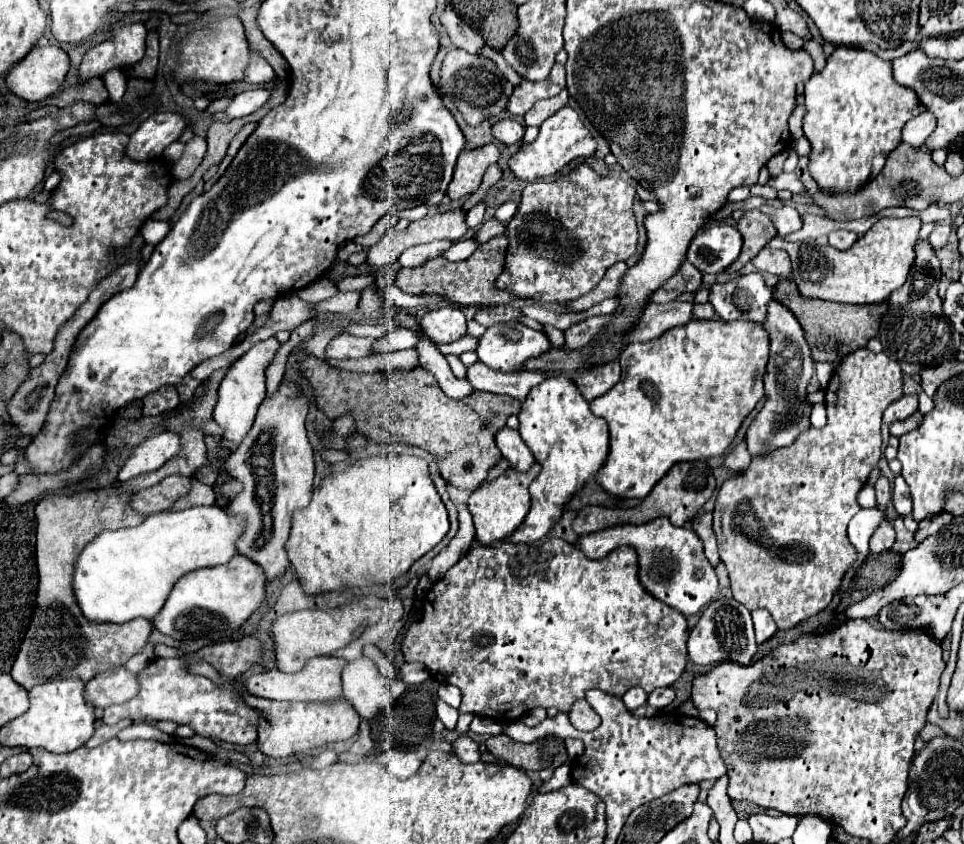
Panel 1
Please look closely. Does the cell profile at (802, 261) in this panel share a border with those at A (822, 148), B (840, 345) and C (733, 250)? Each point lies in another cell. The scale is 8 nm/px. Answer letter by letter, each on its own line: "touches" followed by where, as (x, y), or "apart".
A: apart
B: touches (831, 301)
C: apart

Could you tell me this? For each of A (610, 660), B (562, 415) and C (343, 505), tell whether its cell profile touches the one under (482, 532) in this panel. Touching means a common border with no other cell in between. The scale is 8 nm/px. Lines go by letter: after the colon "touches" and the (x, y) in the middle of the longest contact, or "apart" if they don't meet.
A: touches (486, 545)
B: touches (530, 499)
C: apart

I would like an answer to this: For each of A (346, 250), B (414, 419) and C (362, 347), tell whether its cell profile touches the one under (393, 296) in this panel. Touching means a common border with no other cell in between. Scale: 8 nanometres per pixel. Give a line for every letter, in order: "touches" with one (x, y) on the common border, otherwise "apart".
A: apart
B: apart
C: apart

